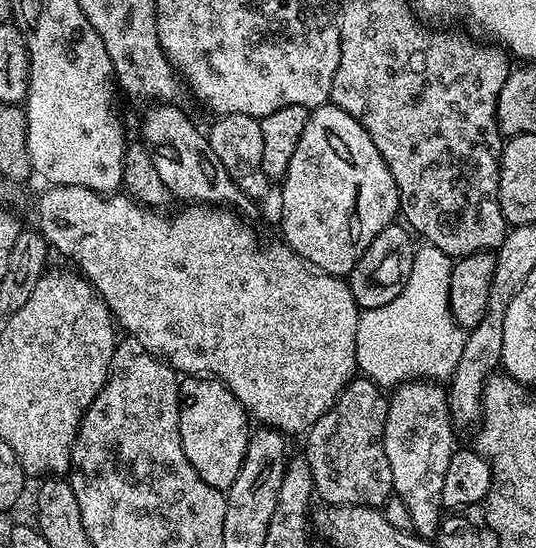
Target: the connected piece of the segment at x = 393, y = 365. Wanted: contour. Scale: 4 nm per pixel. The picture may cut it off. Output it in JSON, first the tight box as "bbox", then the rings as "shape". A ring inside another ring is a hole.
{"bbox":[356,245,466,389],"shape":[[[431,245],[417,246],[414,265],[410,265],[410,277],[406,277],[402,293],[398,293],[390,305],[369,311],[361,310],[356,338],[356,366],[372,382],[379,383],[381,388],[392,389],[413,379],[451,380],[458,360],[462,358],[466,334],[465,328],[459,327],[454,321],[450,309],[450,273],[453,262],[453,256],[447,255],[442,249]]]}

